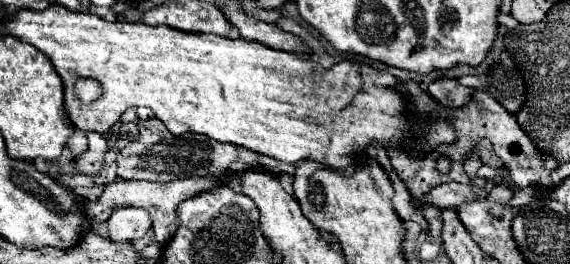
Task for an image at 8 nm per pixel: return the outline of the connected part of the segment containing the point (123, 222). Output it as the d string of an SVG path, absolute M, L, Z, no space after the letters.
M127 207L121 211L115 211L107 219L107 235L111 241L131 241L135 243L141 239L151 227L151 217L145 209Z

